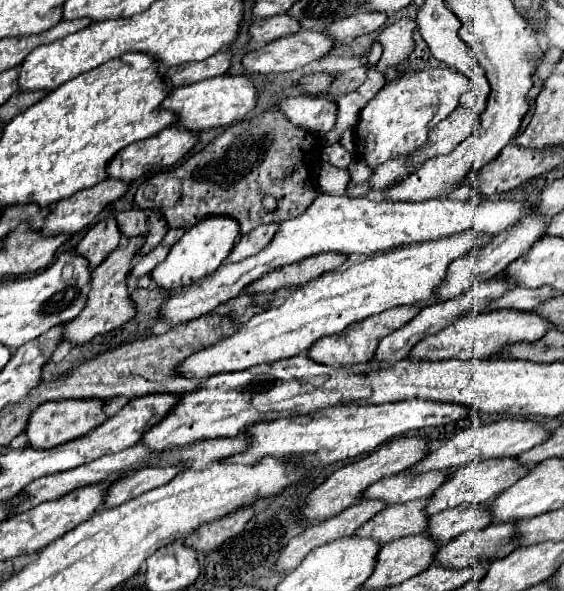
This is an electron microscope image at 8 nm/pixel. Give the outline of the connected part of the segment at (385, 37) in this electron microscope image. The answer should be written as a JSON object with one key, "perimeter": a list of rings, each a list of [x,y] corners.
{"perimeter":[[[400,18],[392,26],[382,30],[378,40],[380,40],[384,52],[382,52],[380,62],[376,64],[382,74],[388,70],[388,66],[396,66],[408,58],[408,54],[414,48],[414,40],[412,40],[414,26],[416,26],[416,22],[412,22],[408,18]]]}

